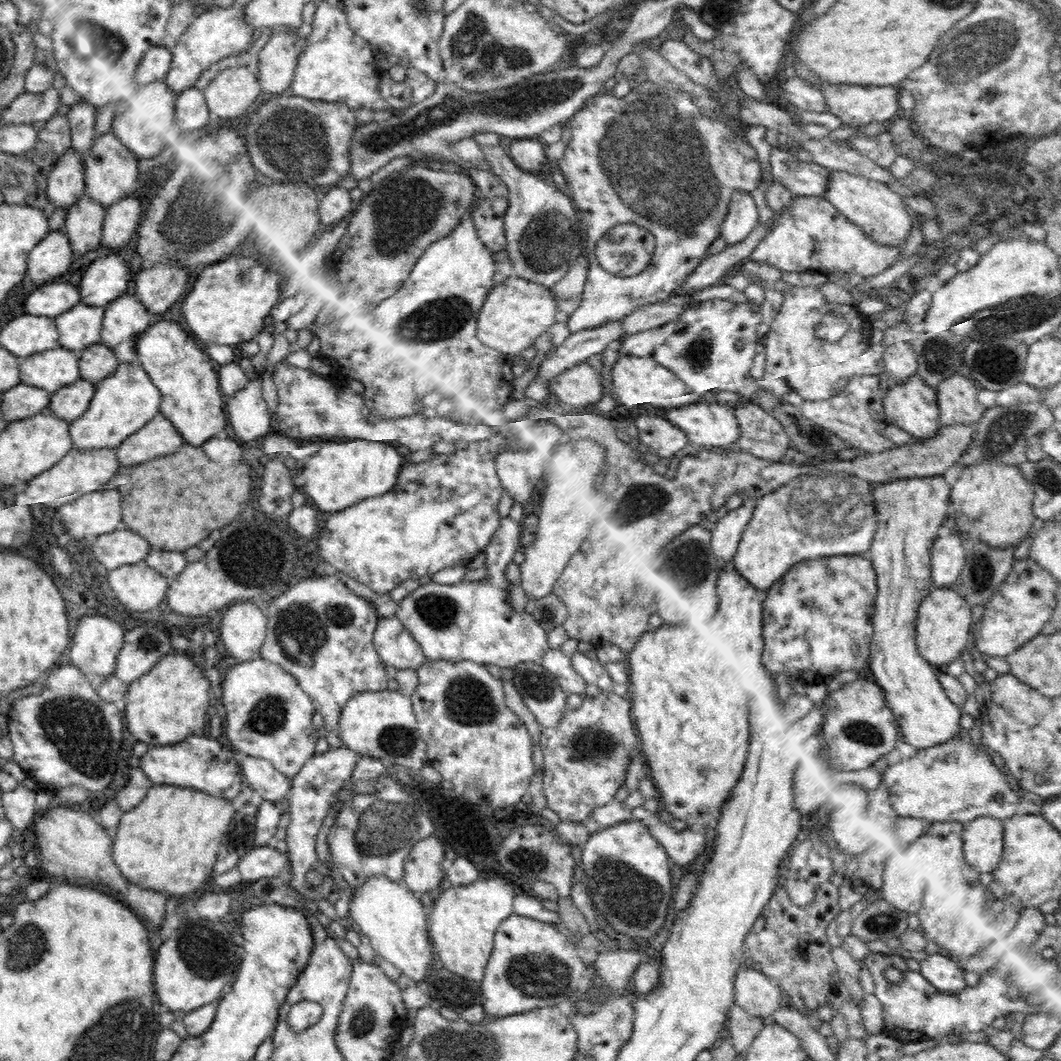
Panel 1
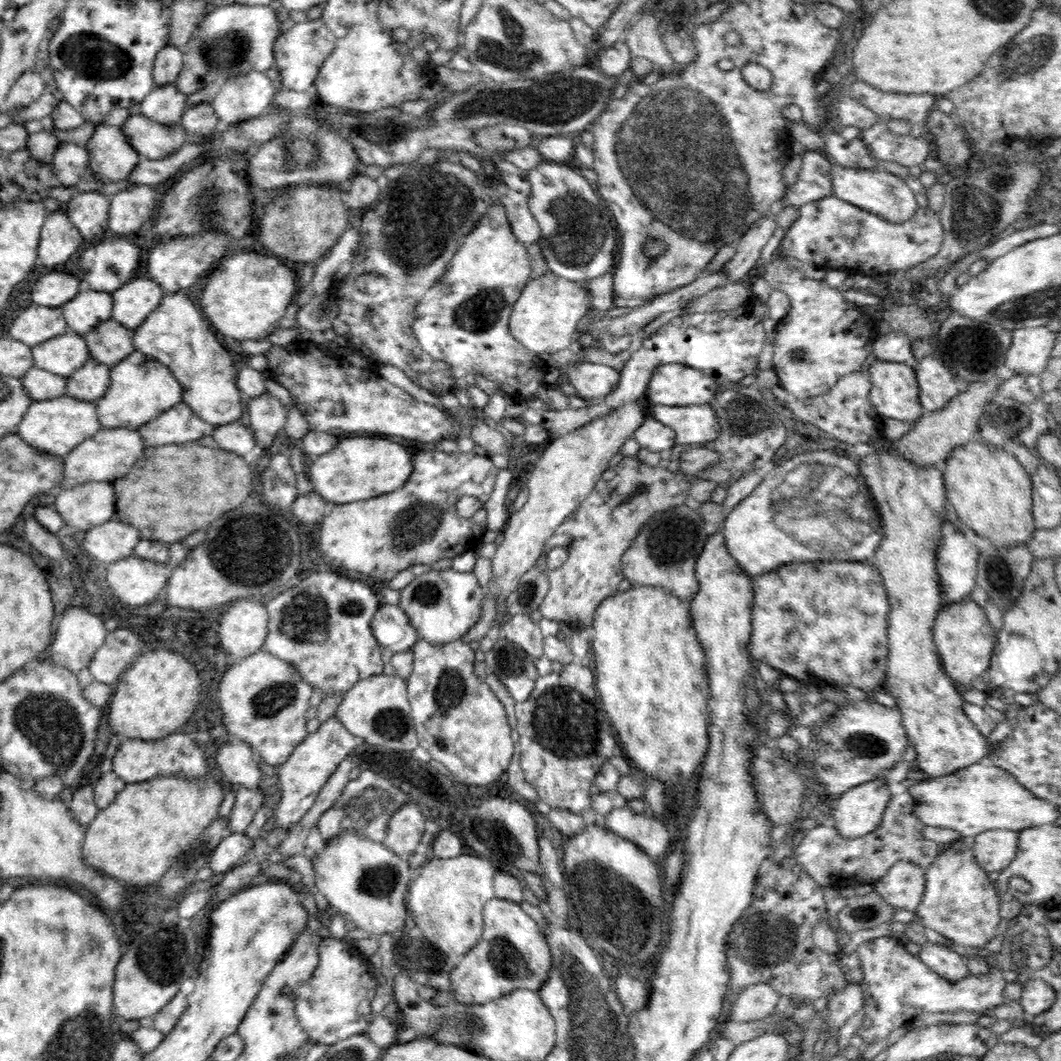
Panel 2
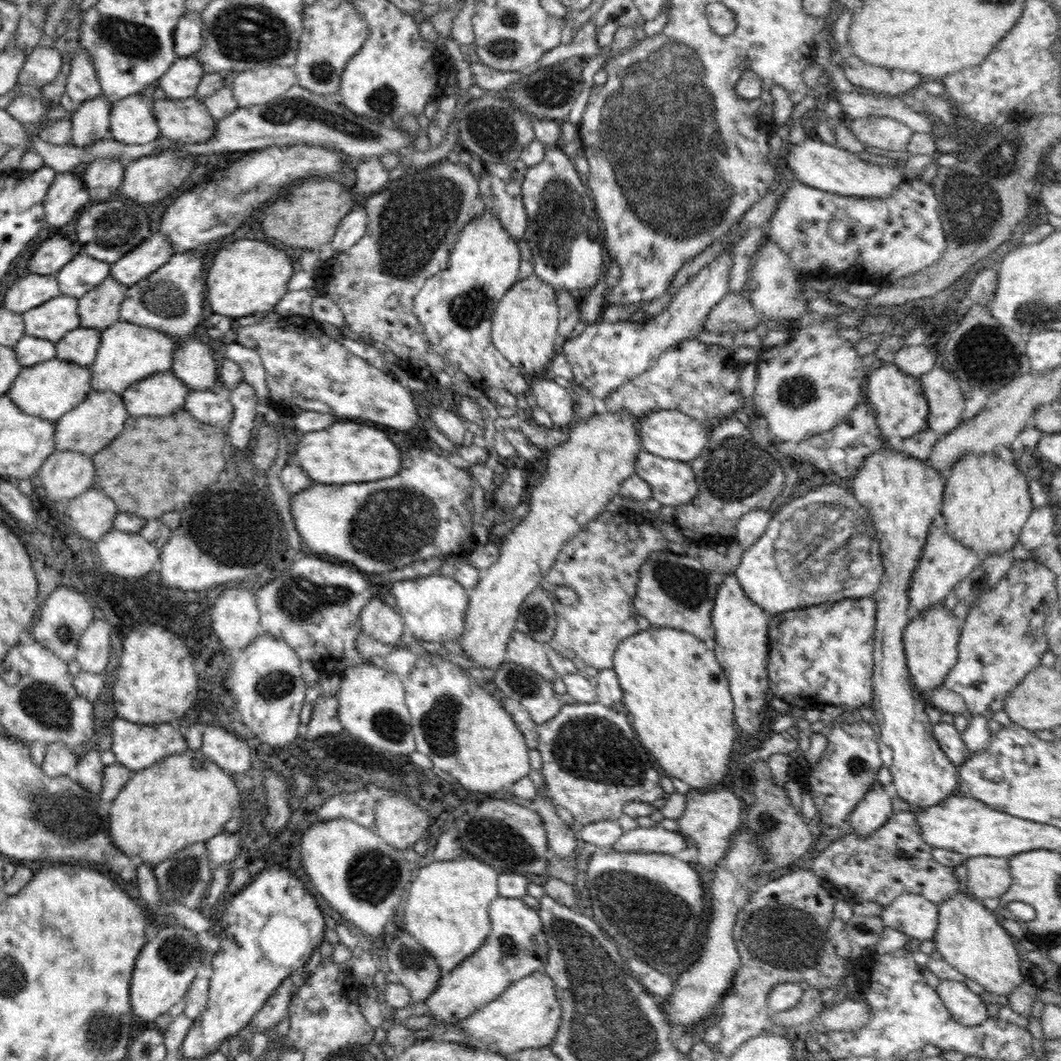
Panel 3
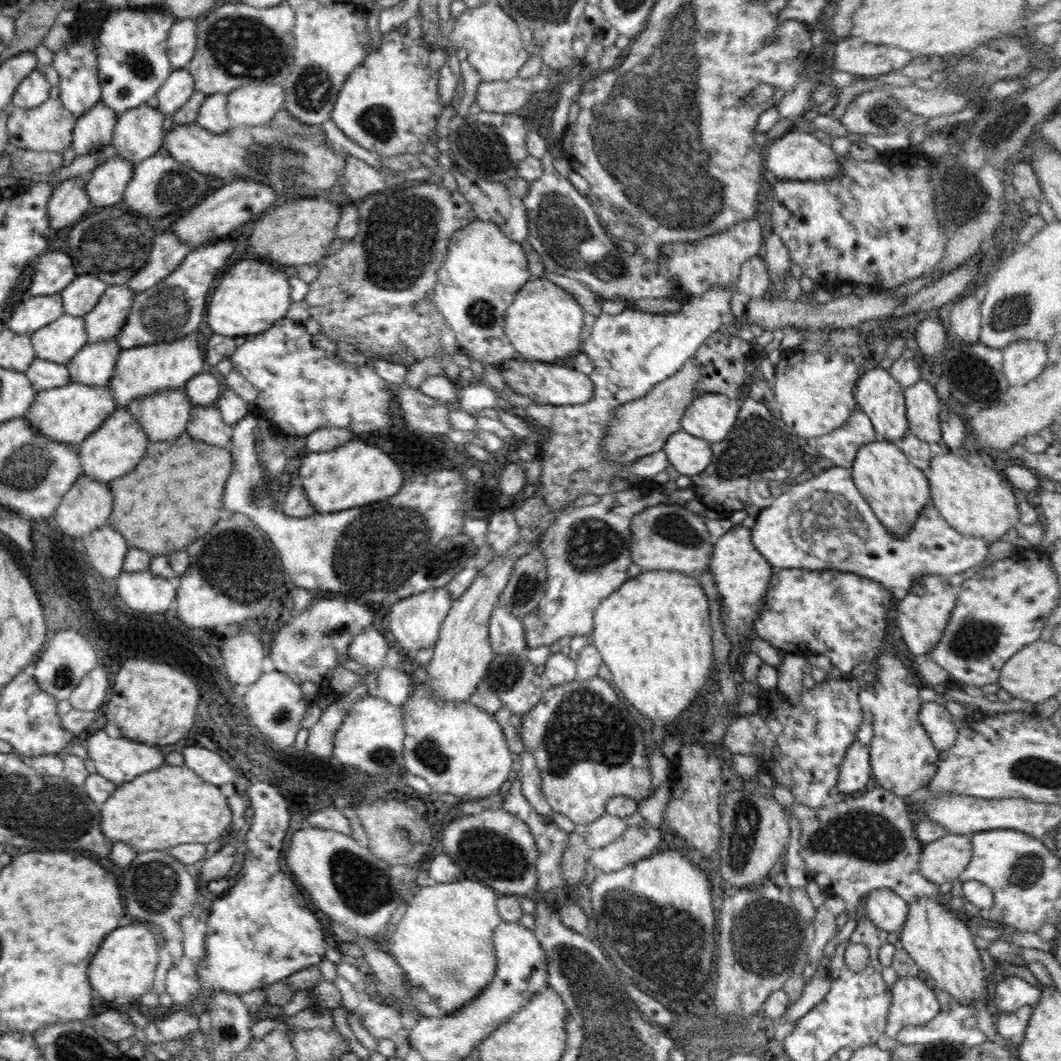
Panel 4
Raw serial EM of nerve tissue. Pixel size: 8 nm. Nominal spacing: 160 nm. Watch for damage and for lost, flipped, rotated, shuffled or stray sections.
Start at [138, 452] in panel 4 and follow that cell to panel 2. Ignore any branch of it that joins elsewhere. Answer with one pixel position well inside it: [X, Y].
[108, 455]

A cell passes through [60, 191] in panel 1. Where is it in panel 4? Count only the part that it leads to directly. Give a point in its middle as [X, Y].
[96, 129]

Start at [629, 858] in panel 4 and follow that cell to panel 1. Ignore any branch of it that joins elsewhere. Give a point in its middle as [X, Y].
[683, 846]

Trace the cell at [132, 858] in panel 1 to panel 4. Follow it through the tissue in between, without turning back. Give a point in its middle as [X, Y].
[164, 808]

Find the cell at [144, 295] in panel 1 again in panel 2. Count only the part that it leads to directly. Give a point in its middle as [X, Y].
[174, 264]

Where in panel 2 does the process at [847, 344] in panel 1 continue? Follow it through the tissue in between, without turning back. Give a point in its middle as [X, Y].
[822, 338]

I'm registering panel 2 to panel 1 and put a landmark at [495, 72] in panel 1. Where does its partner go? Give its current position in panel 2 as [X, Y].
[519, 68]

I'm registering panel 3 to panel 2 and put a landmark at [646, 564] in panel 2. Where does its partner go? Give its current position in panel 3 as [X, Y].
[666, 618]

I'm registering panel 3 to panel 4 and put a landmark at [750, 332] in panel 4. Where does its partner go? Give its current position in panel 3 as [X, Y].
[728, 337]

